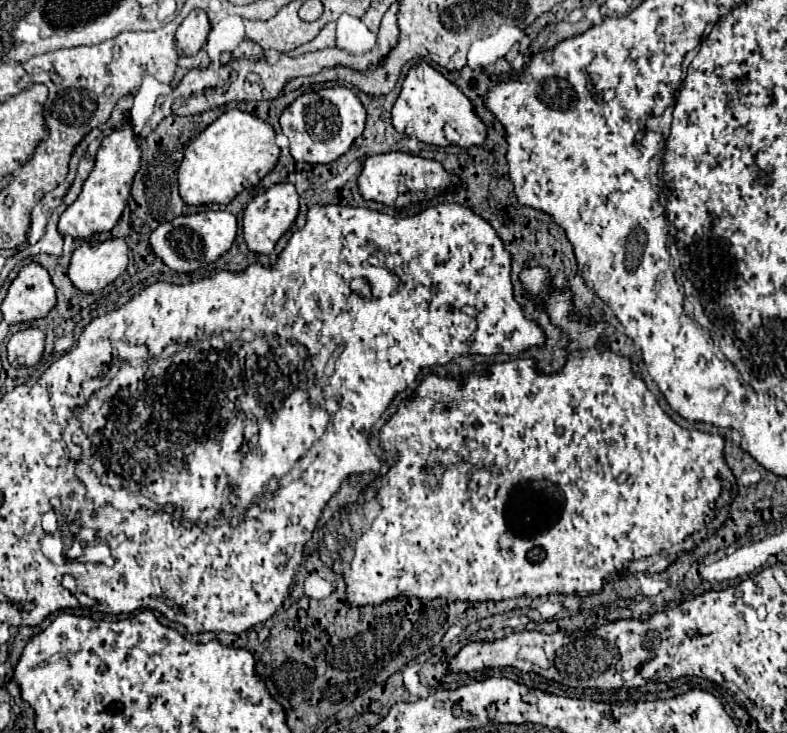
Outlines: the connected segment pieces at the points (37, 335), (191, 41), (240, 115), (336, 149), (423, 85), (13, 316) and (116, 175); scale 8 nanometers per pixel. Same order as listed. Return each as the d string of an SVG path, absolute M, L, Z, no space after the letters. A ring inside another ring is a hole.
M28 326L20 332L16 332L8 342L8 362L10 362L10 366L12 368L34 366L42 358L44 340L46 340L46 334L36 326Z
M200 10L190 12L184 18L184 22L178 26L176 36L174 36L180 54L182 56L194 56L204 46L208 32L210 32L210 24L208 24L206 12L200 12Z
M228 110L218 120L214 120L196 140L186 148L184 160L178 168L178 186L180 196L186 204L200 206L200 204L230 204L240 192L254 188L278 162L280 148L276 146L276 132L270 124L258 120L252 114L240 110Z
M336 86L320 92L306 92L296 98L280 116L282 132L290 140L290 154L298 162L330 164L346 154L352 142L364 132L366 110L350 88Z
M426 62L412 66L406 80L402 82L400 96L392 106L392 124L400 134L416 136L420 142L434 146L446 146L442 132L444 124L452 124L452 128L460 132L460 146L464 148L482 146L486 140L486 124L478 118L468 96L464 96L464 92L456 84L446 80L442 72L434 70Z
M36 262L26 264L16 280L10 284L2 302L4 320L14 326L46 318L56 306L56 288L48 276L48 270Z
M124 124L120 130L112 132L102 140L96 154L96 166L88 176L88 180L84 182L84 188L76 198L76 202L68 206L66 212L60 216L58 232L62 236L72 236L74 240L86 240L98 232L112 230L120 220L122 210L130 198L130 188L138 168L140 168L138 140L132 132L132 126Z

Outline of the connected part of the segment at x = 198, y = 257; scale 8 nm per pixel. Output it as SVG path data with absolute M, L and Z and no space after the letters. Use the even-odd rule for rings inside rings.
M208 210L192 216L178 216L172 222L160 224L150 236L150 246L154 254L162 258L162 262L168 268L176 272L194 272L224 256L232 248L236 232L238 232L238 222L234 214L226 210Z

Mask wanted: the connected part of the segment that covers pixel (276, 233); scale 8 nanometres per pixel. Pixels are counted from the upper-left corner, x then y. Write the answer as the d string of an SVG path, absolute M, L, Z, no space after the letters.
M276 184L266 192L260 192L244 210L244 240L250 252L270 254L276 242L292 228L298 216L298 192L292 184Z

